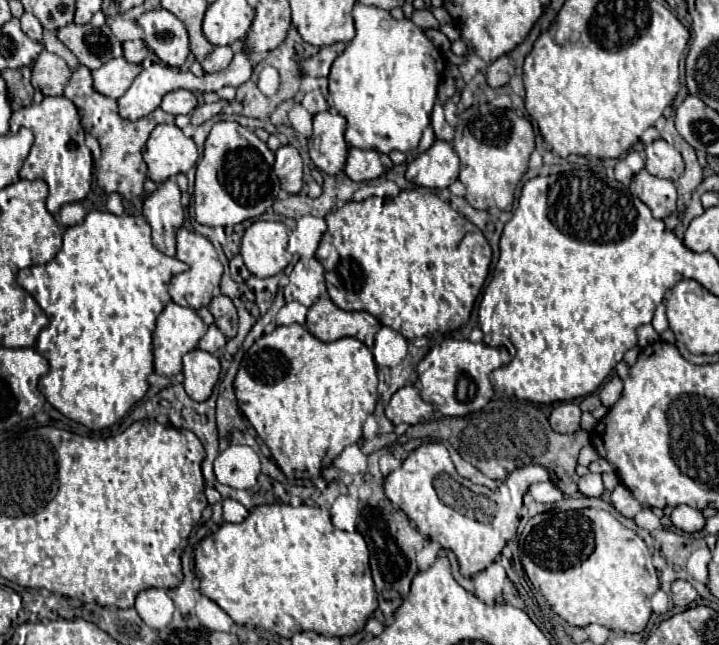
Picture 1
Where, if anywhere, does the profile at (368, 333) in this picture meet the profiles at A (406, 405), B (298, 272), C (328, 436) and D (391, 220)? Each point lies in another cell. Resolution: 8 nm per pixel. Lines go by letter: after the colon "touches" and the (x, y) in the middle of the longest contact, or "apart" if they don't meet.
A: apart
B: touches (316, 300)
C: touches (335, 340)
D: touches (355, 310)

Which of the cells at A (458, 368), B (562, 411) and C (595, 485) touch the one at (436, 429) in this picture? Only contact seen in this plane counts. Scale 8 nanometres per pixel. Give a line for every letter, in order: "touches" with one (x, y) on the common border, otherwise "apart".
A: touches (470, 413)
B: touches (560, 432)
C: touches (577, 485)

